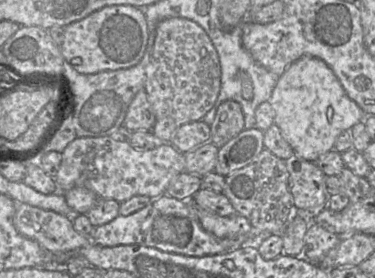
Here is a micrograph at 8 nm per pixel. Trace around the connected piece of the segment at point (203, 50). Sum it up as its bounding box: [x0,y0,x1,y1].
[143,17,221,143]

